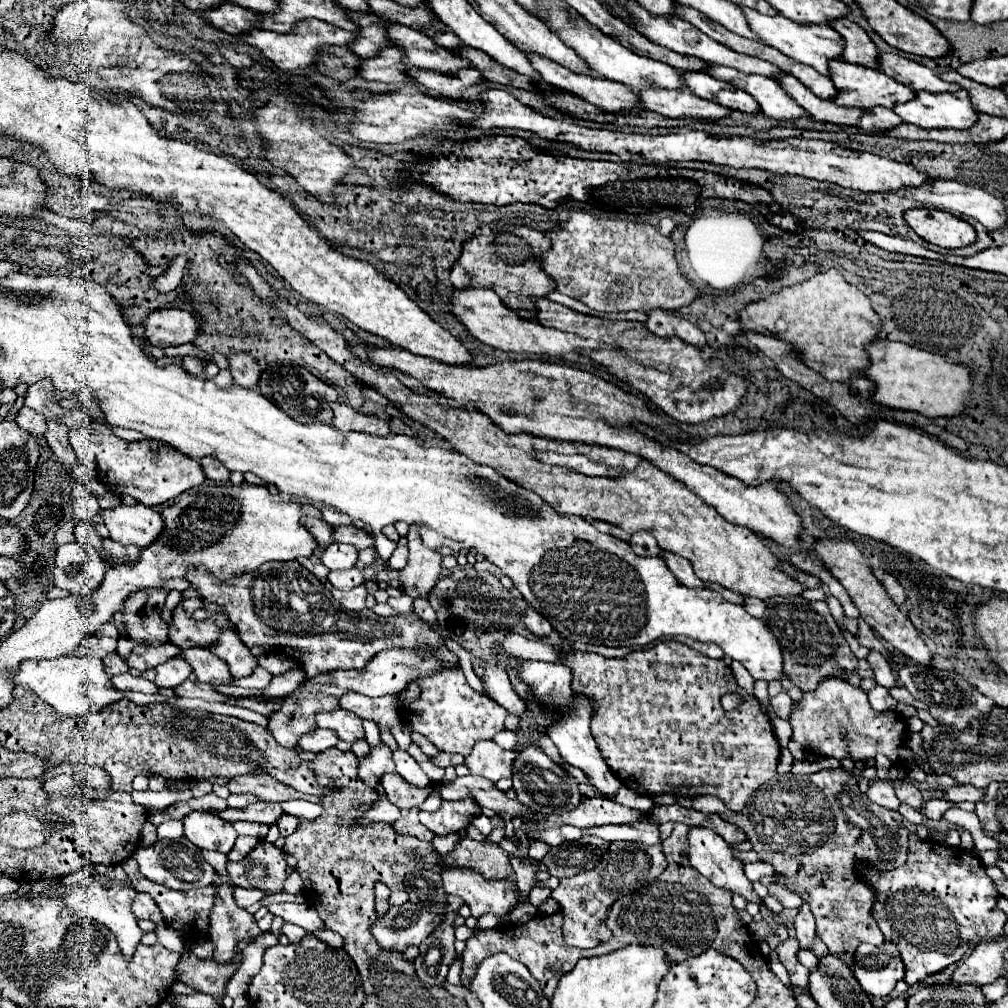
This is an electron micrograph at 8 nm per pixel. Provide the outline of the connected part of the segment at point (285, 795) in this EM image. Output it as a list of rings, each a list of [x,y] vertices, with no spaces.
[[[247,774],[247,776],[235,776],[233,780],[229,780],[227,784],[231,794],[255,794],[265,802],[283,802],[283,800],[291,800],[291,798],[305,798],[311,802],[319,802],[317,796],[303,796],[301,792],[293,790],[287,784],[281,784],[279,780],[275,780],[269,774]]]

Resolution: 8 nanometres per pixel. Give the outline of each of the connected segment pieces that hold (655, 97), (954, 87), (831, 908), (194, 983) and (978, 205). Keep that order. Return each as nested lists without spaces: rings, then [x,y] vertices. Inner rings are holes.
[[[663,88],[643,90],[639,98],[645,104],[645,108],[665,118],[691,118],[691,120],[717,122],[731,114],[731,110],[723,108],[721,104],[695,96],[689,88],[685,90],[663,90]]]
[[[881,54],[881,72],[885,72],[889,78],[909,86],[915,92],[957,92],[961,90],[959,84],[943,82],[933,70],[925,68],[923,64],[909,60],[899,54]]]
[[[837,768],[837,770],[819,770],[815,774],[795,776],[789,780],[783,780],[777,776],[777,782],[773,778],[771,782],[759,786],[751,794],[747,806],[741,812],[731,812],[715,796],[693,798],[693,808],[703,814],[723,816],[723,820],[747,832],[747,840],[753,844],[753,850],[759,854],[759,860],[771,864],[775,874],[781,874],[785,878],[785,882],[779,882],[779,884],[783,884],[787,890],[807,900],[817,920],[817,936],[827,944],[831,954],[847,962],[849,968],[853,968],[853,954],[859,944],[870,943],[880,946],[885,942],[873,918],[875,890],[867,884],[867,880],[859,872],[859,866],[869,864],[871,868],[885,872],[889,868],[899,868],[901,864],[905,864],[907,862],[907,836],[917,832],[917,826],[907,822],[899,812],[887,810],[887,808],[881,808],[869,802],[867,796],[859,790],[857,778],[851,772]]]
[[[183,952],[175,978],[187,986],[191,986],[195,992],[203,992],[215,998],[217,1004],[221,1004],[221,998],[225,996],[225,984],[239,968],[243,956],[235,956],[235,964],[215,964],[213,958],[197,958],[193,952]]]
[[[939,180],[937,184],[925,184],[923,188],[911,188],[911,190],[899,190],[897,192],[899,196],[905,196],[905,198],[911,198],[911,200],[917,200],[917,202],[927,202],[927,204],[935,204],[935,206],[941,206],[941,208],[949,208],[953,212],[959,212],[963,216],[969,216],[969,218],[975,218],[979,220],[985,228],[989,230],[1001,230],[1007,226],[1007,212],[1005,212],[1005,204],[981,190],[981,188],[973,188],[973,186],[965,186],[961,182],[951,182],[951,180]]]

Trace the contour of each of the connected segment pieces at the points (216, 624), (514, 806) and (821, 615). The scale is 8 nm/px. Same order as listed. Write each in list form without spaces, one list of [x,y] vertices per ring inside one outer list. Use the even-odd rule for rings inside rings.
[[[191,598],[181,600],[181,604],[173,610],[173,620],[169,626],[169,640],[179,648],[209,648],[219,640],[219,632],[231,622],[225,616],[211,616],[211,620],[195,620],[193,612],[203,608],[203,600]]]
[[[463,776],[457,778],[451,784],[437,784],[437,792],[443,800],[459,800],[465,796],[471,796],[481,808],[489,808],[493,812],[505,812],[511,818],[533,818],[537,812],[531,812],[525,804],[519,804],[519,800],[507,798],[505,792],[501,792],[491,780],[479,778],[479,776]]]
[[[787,596],[787,598],[745,598],[745,610],[757,618],[763,618],[771,632],[779,638],[783,646],[785,658],[785,674],[787,678],[797,684],[805,692],[813,692],[817,684],[825,678],[843,678],[847,680],[857,670],[857,658],[849,650],[843,632],[835,624],[829,606],[825,602],[811,602],[801,596]]]

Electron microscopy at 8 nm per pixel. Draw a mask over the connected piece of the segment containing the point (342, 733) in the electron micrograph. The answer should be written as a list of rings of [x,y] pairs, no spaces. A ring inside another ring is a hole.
[[[335,710],[335,712],[321,712],[317,716],[317,724],[319,728],[331,728],[339,734],[341,740],[345,742],[357,742],[365,738],[365,730],[361,724],[361,718],[355,716],[353,712],[347,710]]]

